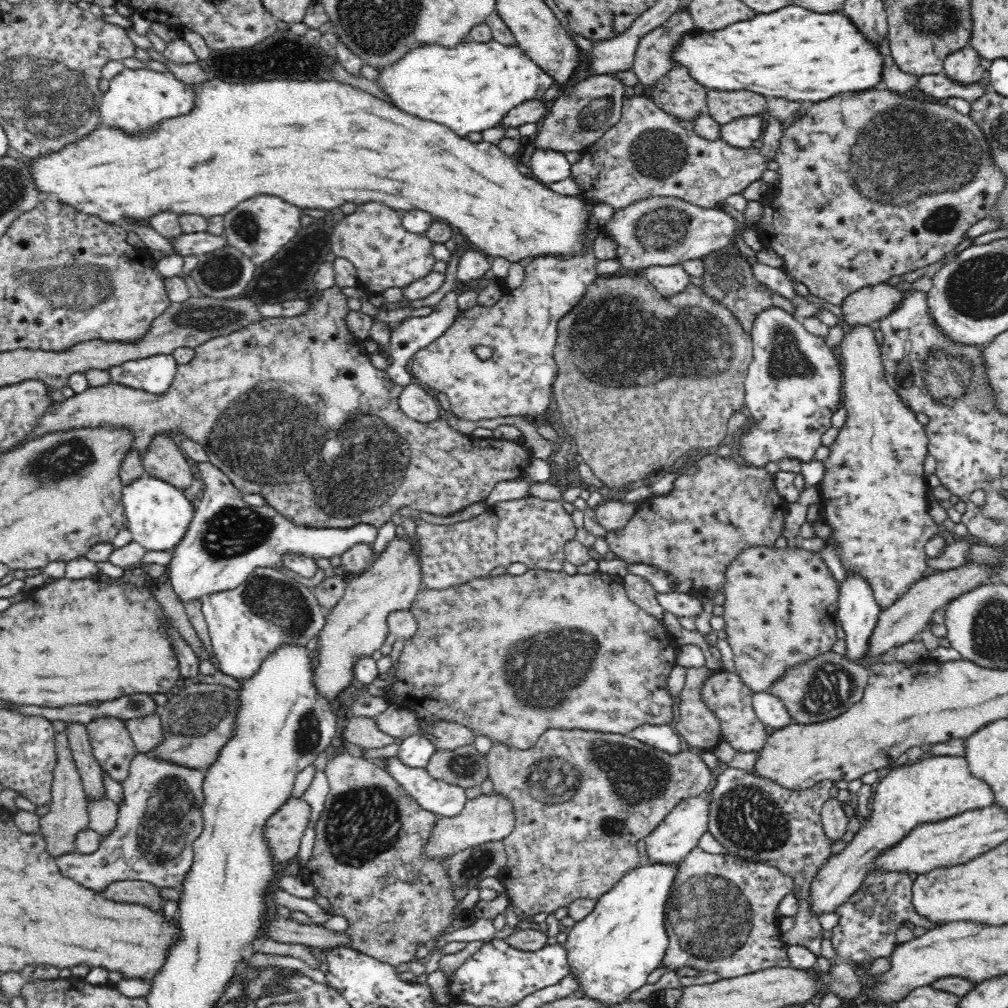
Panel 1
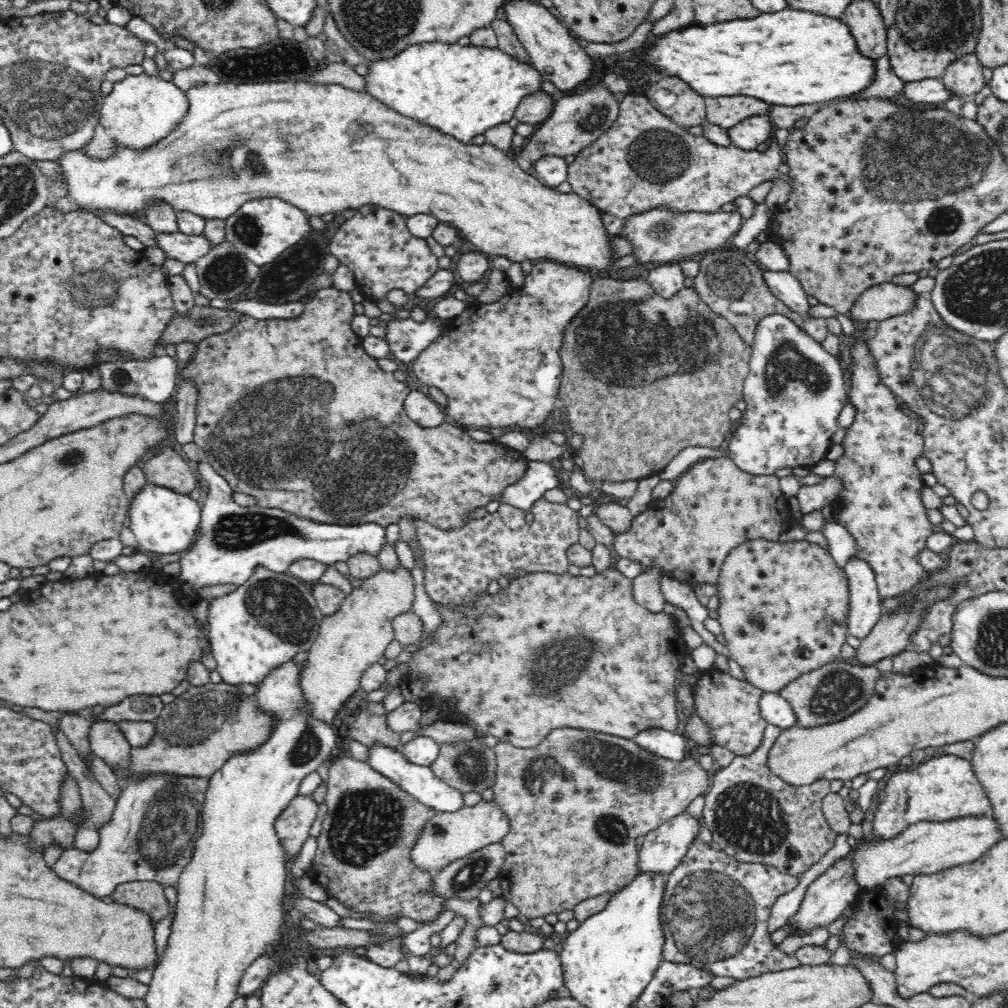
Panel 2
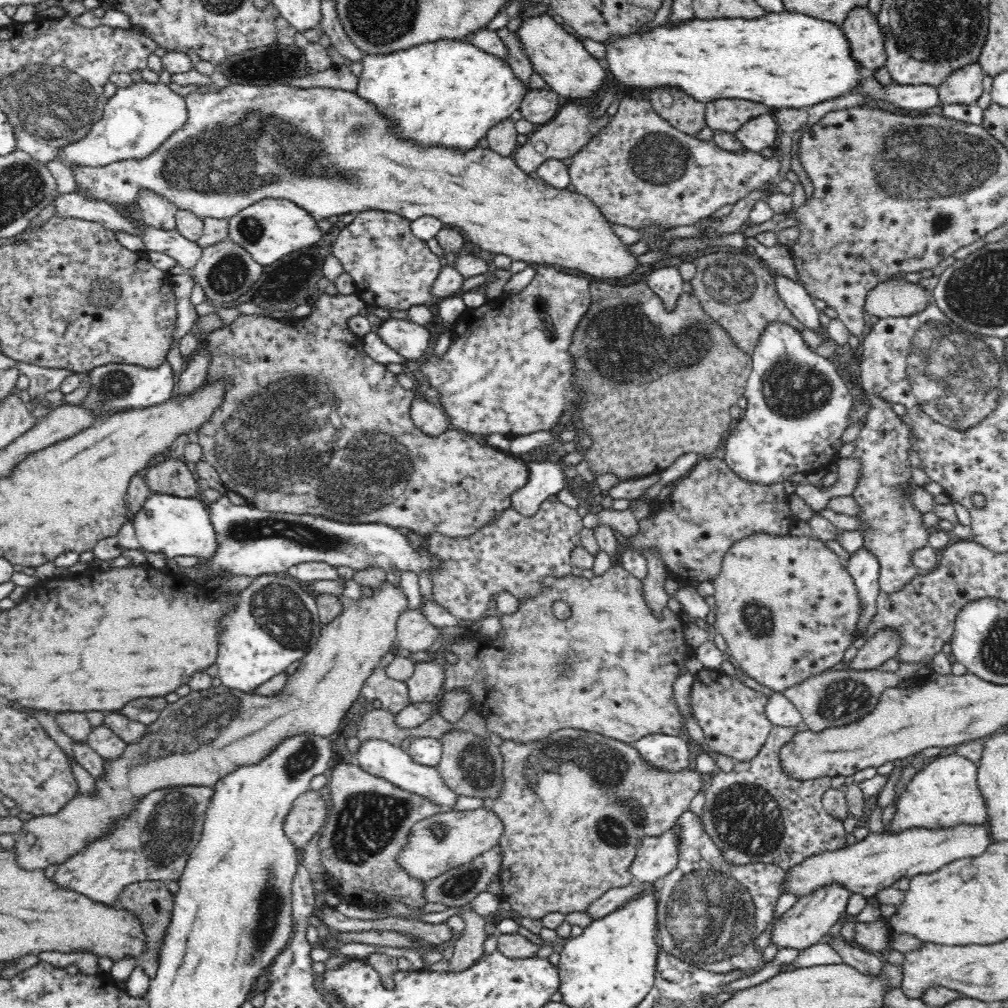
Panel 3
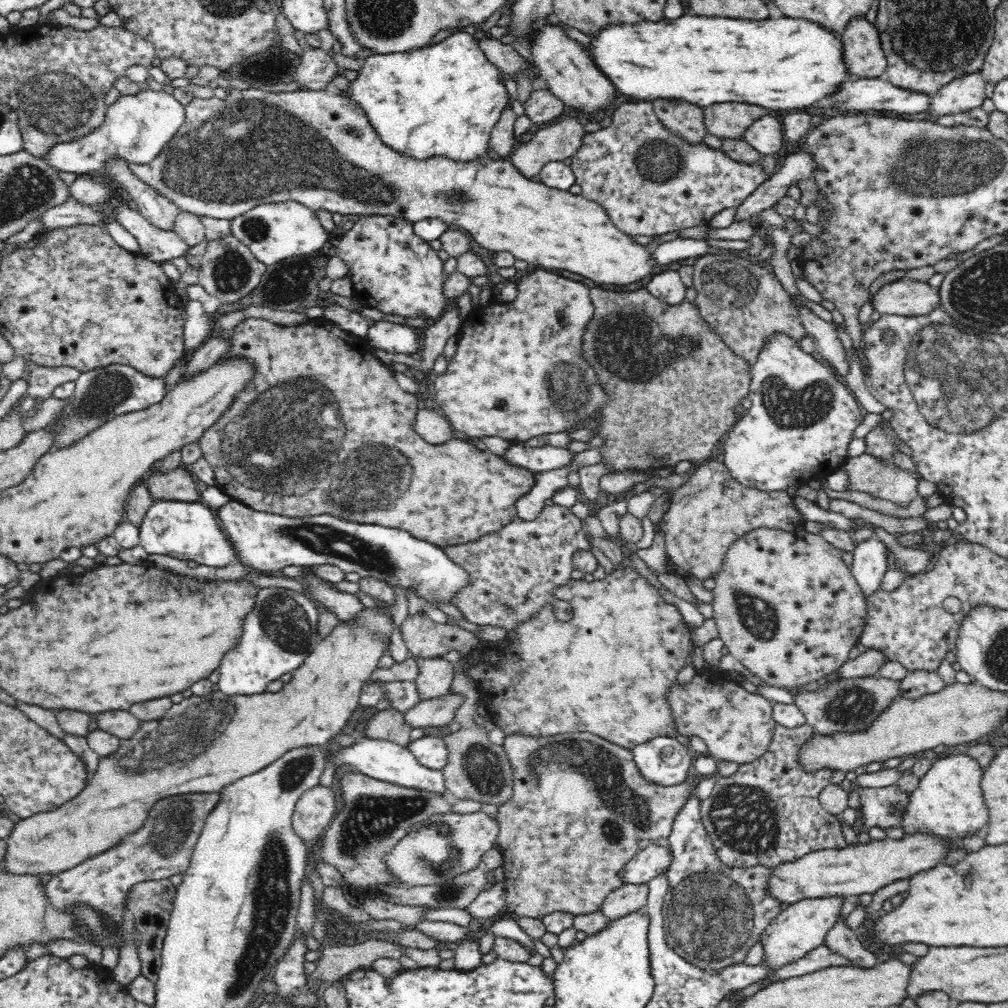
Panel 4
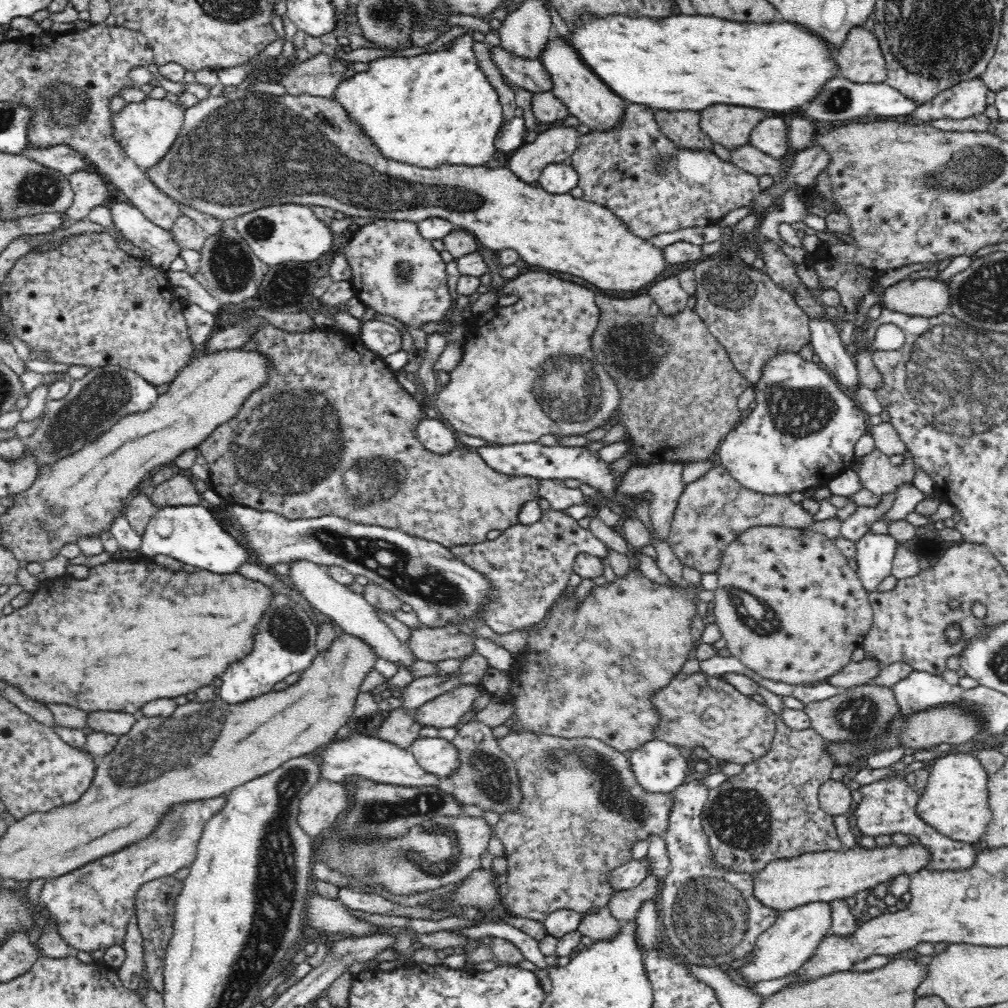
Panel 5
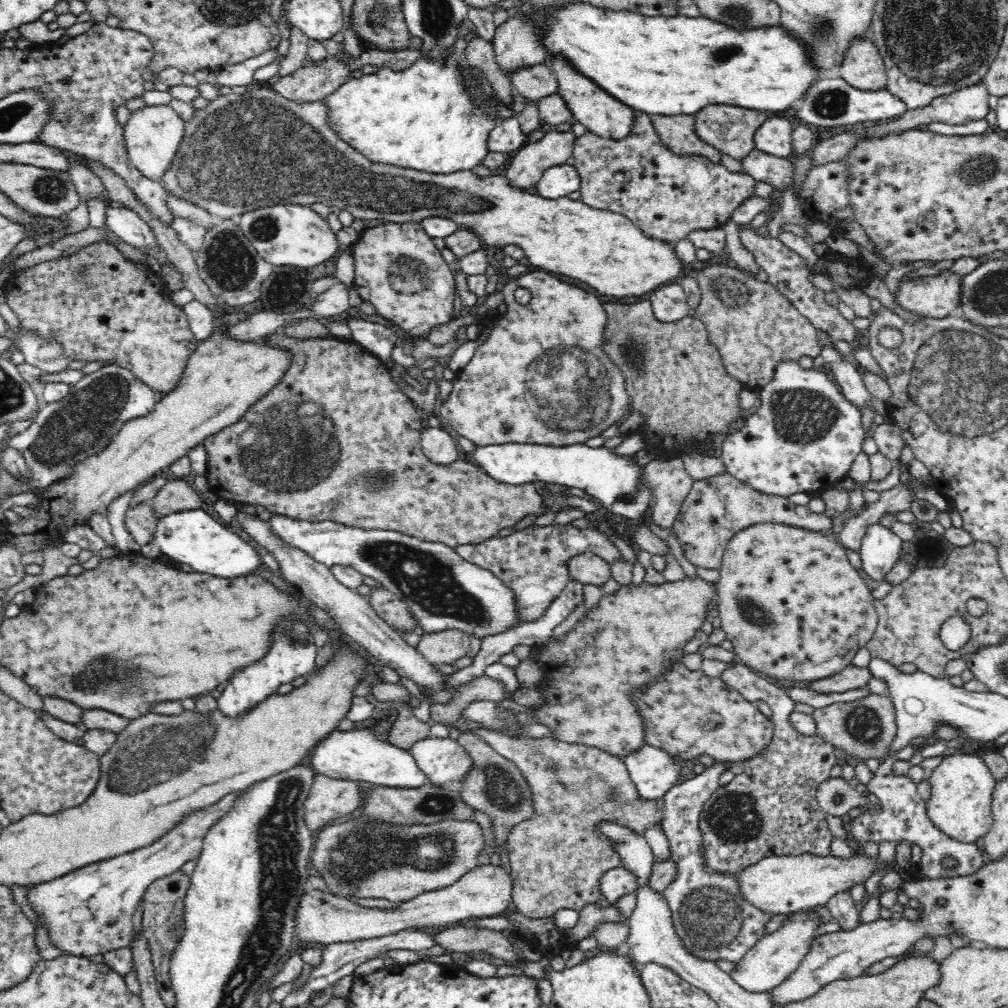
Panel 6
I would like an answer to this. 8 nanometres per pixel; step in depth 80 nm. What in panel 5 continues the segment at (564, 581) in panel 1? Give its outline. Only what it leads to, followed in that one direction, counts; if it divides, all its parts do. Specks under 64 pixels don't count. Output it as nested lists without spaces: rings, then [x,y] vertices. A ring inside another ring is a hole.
[[[632,569],[625,577],[616,577],[615,581],[611,584],[594,587],[578,611],[574,611],[576,597],[572,597],[566,601],[562,598],[558,599],[551,606],[551,610],[547,612],[545,618],[537,623],[537,626],[534,626],[534,631],[530,631],[529,635],[526,636],[527,647],[522,656],[518,656],[516,669],[510,671],[513,683],[505,699],[506,701],[511,701],[517,710],[510,718],[509,727],[523,728],[525,731],[536,734],[546,734],[567,739],[598,739],[598,741],[602,741],[602,743],[624,754],[630,754],[631,751],[652,740],[654,738],[654,730],[658,726],[658,713],[654,711],[650,699],[654,692],[665,688],[664,686],[672,680],[676,672],[679,672],[683,668],[684,662],[693,655],[696,644],[692,641],[690,629],[693,619],[698,615],[698,603],[701,601],[698,593],[701,591],[701,587],[692,584],[689,586],[685,582],[658,584],[657,582],[646,579],[640,570]]]

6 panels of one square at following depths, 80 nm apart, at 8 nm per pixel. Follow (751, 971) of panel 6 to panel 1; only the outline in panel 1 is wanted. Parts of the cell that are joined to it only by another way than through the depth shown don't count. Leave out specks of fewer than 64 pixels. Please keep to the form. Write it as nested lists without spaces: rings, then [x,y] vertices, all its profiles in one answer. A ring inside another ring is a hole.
[[[933,756],[892,770],[876,784],[872,813],[863,821],[860,831],[849,836],[846,848],[830,856],[812,878],[808,886],[809,914],[818,920],[822,915],[838,912],[858,892],[874,858],[882,850],[898,844],[917,824],[937,823],[993,803],[992,789],[971,773],[965,756]]]

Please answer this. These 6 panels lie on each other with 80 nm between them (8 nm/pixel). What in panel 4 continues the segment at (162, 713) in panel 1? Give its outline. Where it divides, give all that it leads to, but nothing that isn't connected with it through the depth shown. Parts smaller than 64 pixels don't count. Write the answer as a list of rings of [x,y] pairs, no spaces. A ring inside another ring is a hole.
[[[379,603],[378,605],[380,606],[379,609],[366,607],[359,616],[357,624],[354,623],[350,625],[350,623],[339,622],[325,639],[319,641],[314,652],[311,652],[307,656],[305,663],[302,664],[300,668],[293,671],[294,677],[284,685],[284,688],[282,688],[280,692],[272,693],[267,691],[264,694],[258,695],[228,697],[218,691],[212,692],[210,696],[204,698],[193,695],[192,698],[184,699],[178,704],[174,703],[159,719],[148,720],[148,722],[141,721],[138,730],[136,730],[130,738],[121,739],[114,753],[106,757],[101,757],[99,767],[96,769],[96,772],[90,774],[87,785],[80,791],[78,796],[75,796],[72,800],[65,802],[61,807],[55,808],[50,812],[40,812],[26,817],[25,819],[21,818],[12,826],[10,834],[8,834],[5,839],[6,848],[1,862],[2,869],[4,869],[6,873],[16,875],[50,874],[51,876],[59,872],[64,872],[65,870],[70,870],[71,868],[77,867],[81,862],[116,846],[128,835],[133,835],[135,832],[138,832],[145,825],[145,820],[148,818],[149,812],[159,800],[165,799],[166,797],[189,795],[190,793],[220,793],[225,786],[236,782],[238,779],[269,767],[270,764],[275,763],[281,756],[286,755],[289,750],[300,747],[317,747],[318,745],[327,747],[328,744],[331,743],[330,740],[341,732],[342,728],[346,726],[346,722],[350,720],[352,713],[357,709],[359,697],[361,696],[366,680],[368,680],[370,674],[378,668],[376,665],[378,664],[378,659],[384,656],[384,640],[388,640],[390,634],[392,634],[392,630],[394,630],[394,621],[392,621],[392,617],[386,613],[386,606],[381,606]]]

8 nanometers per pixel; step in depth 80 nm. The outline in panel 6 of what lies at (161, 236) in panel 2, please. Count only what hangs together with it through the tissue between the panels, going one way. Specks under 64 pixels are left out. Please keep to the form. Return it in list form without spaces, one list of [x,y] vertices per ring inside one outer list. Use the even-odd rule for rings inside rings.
[[[124,206],[107,208],[104,227],[126,244],[150,248],[150,253],[156,252],[154,248],[159,245],[152,229],[138,217],[138,214]]]

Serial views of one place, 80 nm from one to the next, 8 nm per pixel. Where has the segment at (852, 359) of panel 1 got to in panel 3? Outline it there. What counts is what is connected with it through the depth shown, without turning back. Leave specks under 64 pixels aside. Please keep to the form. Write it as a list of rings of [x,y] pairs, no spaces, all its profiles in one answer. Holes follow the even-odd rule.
[[[870,393],[867,396],[873,407],[866,414],[866,424],[855,441],[856,453],[852,456],[862,461],[864,478],[856,486],[852,497],[860,504],[862,522],[868,524],[869,528],[861,530],[864,535],[863,545],[880,561],[880,590],[890,594],[902,590],[920,573],[912,565],[911,553],[928,546],[930,532],[928,527],[922,525],[920,512],[912,507],[911,498],[899,496],[899,485],[912,481],[908,450],[913,442],[909,438],[909,427],[892,412],[890,403]]]

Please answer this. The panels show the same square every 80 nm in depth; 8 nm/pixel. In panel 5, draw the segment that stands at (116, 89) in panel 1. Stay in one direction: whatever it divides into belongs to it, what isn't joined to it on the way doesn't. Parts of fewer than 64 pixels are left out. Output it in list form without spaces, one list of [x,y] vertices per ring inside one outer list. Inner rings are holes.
[[[146,96],[143,102],[127,104],[120,114],[113,114],[113,135],[133,162],[147,172],[170,150],[180,134],[184,119],[184,111],[170,100]],[[28,142],[18,155],[24,155],[26,159],[65,175],[72,174],[78,170],[86,170],[90,166],[90,161],[84,155],[66,145],[38,148]]]

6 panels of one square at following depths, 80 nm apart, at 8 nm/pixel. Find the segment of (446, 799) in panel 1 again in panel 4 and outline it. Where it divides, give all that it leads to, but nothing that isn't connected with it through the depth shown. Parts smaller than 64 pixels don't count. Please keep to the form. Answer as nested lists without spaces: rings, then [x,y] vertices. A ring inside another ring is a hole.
[[[363,737],[356,739],[350,746],[342,746],[336,754],[332,754],[330,759],[326,760],[326,768],[322,772],[321,783],[332,786],[338,778],[338,772],[346,766],[352,768],[355,773],[362,773],[370,776],[371,779],[383,780],[400,787],[428,790],[438,794],[446,792],[445,778],[442,771],[435,771],[422,766],[407,746],[400,746],[394,741]]]

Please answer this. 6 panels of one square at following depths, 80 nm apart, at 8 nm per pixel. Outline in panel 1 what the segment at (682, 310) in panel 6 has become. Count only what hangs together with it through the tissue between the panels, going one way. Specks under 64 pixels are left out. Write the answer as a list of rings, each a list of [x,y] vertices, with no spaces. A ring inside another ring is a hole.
[[[682,265],[651,266],[643,269],[646,277],[664,298],[682,292],[690,285],[690,275],[684,271]]]

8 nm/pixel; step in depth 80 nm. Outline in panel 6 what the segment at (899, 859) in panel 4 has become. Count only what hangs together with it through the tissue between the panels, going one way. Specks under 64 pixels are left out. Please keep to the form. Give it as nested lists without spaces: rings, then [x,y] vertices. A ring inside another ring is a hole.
[[[855,853],[849,859],[832,855],[803,854],[798,856],[766,856],[754,864],[748,864],[740,872],[734,872],[734,881],[747,904],[764,913],[798,913],[811,907],[827,905],[838,892],[848,891],[852,884],[864,882],[874,870],[878,870],[880,859],[870,859]]]

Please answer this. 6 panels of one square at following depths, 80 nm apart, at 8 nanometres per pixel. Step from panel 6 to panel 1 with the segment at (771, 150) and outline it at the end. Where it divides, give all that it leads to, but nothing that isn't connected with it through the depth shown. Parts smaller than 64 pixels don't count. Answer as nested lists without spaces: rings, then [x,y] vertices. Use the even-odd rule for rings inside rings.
[[[765,114],[734,119],[721,126],[721,139],[738,148],[750,148],[760,140],[765,124]]]

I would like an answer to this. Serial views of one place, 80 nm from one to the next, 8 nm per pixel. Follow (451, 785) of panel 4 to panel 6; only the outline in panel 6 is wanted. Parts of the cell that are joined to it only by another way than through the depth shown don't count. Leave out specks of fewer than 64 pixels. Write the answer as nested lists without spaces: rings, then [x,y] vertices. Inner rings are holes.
[[[464,731],[457,737],[457,741],[473,758],[473,767],[462,781],[462,790],[459,791],[462,800],[490,817],[495,826],[493,832],[497,840],[503,843],[517,824],[535,815],[533,792],[529,790],[528,781],[516,764],[492,750],[480,737]]]

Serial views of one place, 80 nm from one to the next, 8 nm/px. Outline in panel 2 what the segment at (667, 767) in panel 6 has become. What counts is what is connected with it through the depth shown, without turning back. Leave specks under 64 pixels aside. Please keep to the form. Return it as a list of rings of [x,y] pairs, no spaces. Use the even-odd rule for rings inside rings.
[[[651,728],[639,732],[633,741],[660,758],[680,763],[686,760],[685,737],[675,732]]]

